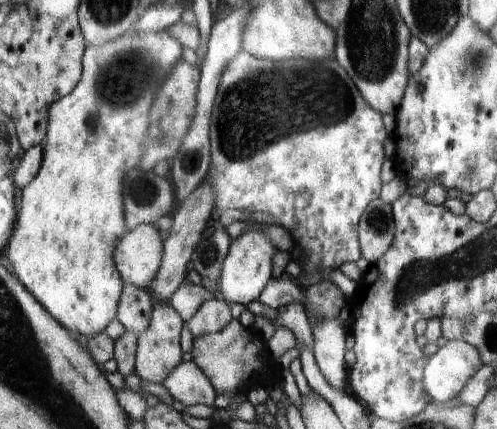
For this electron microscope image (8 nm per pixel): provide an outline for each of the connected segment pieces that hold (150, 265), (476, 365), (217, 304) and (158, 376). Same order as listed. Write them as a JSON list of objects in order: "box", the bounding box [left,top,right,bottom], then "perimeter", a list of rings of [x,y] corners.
[{"box":[114,223,162,290],"perimeter":[[[146,223],[128,230],[122,237],[118,242],[118,254],[114,254],[114,262],[126,283],[149,290],[160,270],[162,254],[158,230]]]},{"box":[424,340,481,403],"perimeter":[[[449,340],[442,348],[431,348],[432,355],[424,370],[425,390],[434,403],[448,402],[461,392],[481,368],[477,348],[464,340]]]},{"box":[186,298,230,338],"perimeter":[[[214,298],[204,302],[186,326],[193,338],[220,333],[230,323],[230,310],[225,300]]]},{"box":[135,303,184,385],"perimeter":[[[154,303],[148,329],[137,336],[137,354],[135,357],[135,374],[142,381],[162,385],[169,375],[180,365],[182,350],[180,350],[180,332],[184,324],[182,318],[172,306]]]}]

